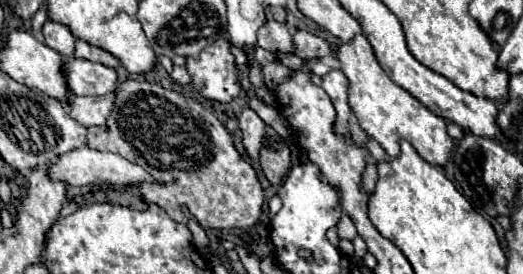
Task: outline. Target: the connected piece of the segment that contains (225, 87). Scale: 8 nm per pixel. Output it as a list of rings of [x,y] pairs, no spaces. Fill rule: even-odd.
[[[217,39],[197,59],[187,57],[185,67],[191,75],[191,85],[205,99],[229,103],[239,95],[241,85],[237,83],[237,65],[229,39]]]

